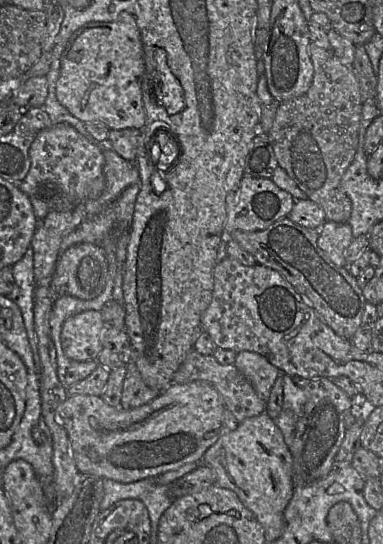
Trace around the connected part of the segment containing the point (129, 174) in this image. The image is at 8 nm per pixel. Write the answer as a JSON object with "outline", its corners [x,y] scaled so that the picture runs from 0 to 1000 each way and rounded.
{"outline":[[[261,265],[272,285],[272,322],[277,342],[256,369],[295,371],[339,340],[363,336],[363,318],[352,298],[305,283],[282,265]]]}

